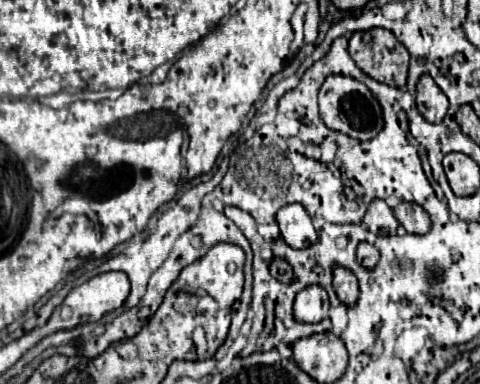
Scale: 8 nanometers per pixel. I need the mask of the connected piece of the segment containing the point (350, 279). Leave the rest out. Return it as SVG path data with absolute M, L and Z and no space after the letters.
M334 266L334 290L336 290L342 304L346 304L346 306L354 304L358 300L356 276L344 266Z

